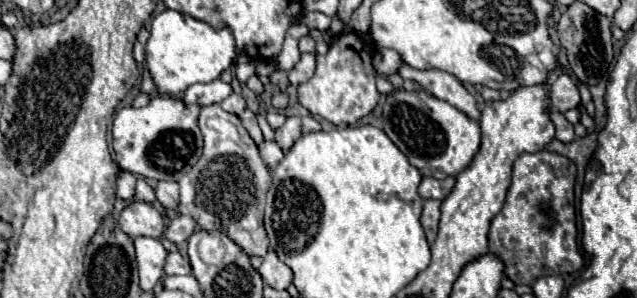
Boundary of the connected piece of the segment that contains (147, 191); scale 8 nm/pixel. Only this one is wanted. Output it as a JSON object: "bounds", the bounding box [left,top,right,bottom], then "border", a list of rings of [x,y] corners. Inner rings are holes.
{"bounds":[135,180,155,202],"border":[[[137,180],[137,190],[135,190],[135,198],[137,200],[145,200],[145,202],[155,202],[155,192],[153,188],[145,182],[145,180]]]}

